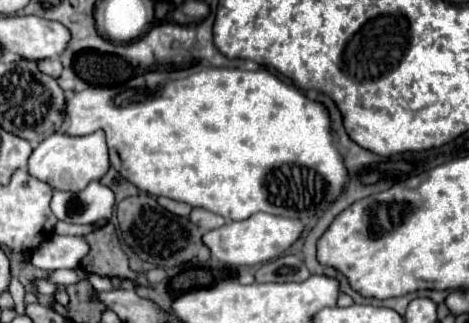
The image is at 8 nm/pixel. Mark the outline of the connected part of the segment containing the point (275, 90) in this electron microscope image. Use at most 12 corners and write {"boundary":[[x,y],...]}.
{"boundary":[[196,64],[66,100],[112,168],[226,220],[342,196],[326,106]]}

